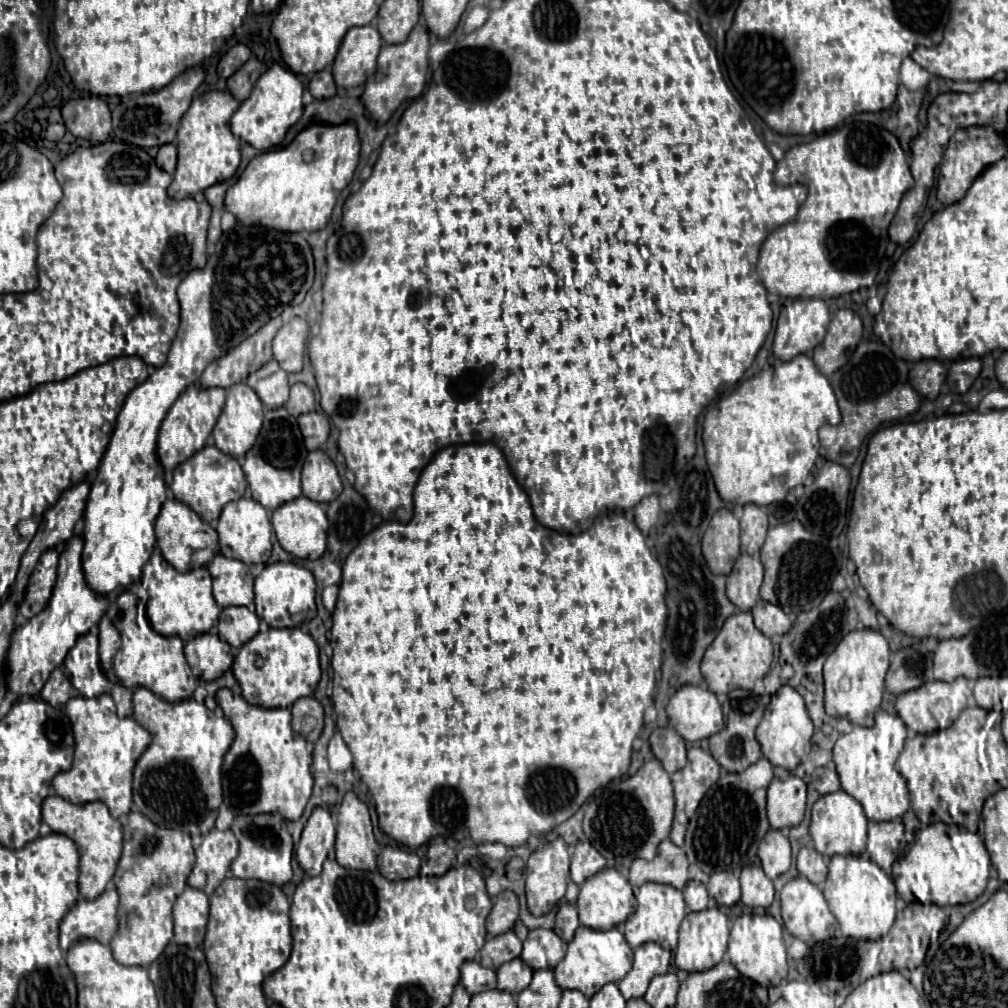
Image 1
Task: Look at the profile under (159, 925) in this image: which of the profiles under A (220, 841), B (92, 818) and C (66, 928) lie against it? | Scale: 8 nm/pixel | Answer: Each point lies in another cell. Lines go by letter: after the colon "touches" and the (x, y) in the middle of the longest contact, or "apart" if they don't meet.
A: touches (189, 874)
B: touches (120, 853)
C: touches (117, 912)

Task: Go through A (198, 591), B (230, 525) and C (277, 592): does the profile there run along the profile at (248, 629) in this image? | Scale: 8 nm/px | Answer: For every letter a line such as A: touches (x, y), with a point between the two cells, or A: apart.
A: touches (218, 618)
B: apart
C: touches (257, 615)

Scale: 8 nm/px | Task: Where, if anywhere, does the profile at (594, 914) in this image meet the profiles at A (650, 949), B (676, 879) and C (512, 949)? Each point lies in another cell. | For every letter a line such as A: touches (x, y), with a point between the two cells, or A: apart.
A: apart
B: touches (629, 882)
C: apart

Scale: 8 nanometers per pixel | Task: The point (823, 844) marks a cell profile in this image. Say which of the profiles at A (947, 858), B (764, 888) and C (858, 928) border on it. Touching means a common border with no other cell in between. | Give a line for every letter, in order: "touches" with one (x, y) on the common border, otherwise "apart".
A: apart
B: apart
C: touches (846, 854)

